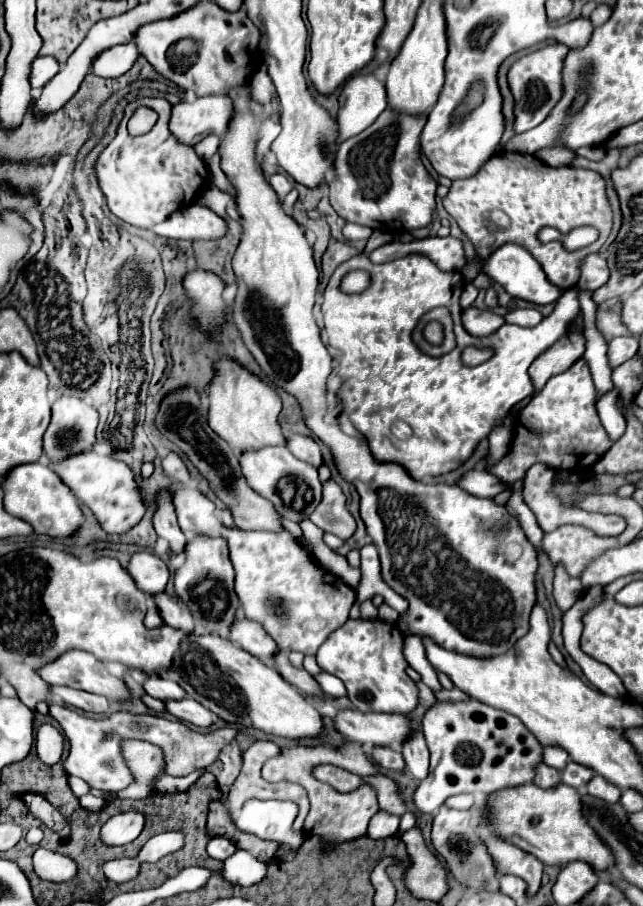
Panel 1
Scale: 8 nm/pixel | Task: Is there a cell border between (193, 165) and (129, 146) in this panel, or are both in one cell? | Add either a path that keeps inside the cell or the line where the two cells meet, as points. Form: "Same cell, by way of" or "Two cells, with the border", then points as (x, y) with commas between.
Same cell, by way of (179, 179), (129, 153)

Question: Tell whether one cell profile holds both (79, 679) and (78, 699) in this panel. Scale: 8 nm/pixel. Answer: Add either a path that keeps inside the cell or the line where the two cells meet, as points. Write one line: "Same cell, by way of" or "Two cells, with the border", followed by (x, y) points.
Two cells, with the border (50, 686), (72, 687), (73, 689), (83, 690), (89, 693), (102, 695), (104, 698), (107, 698), (111, 702)

